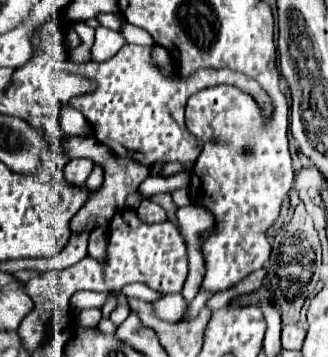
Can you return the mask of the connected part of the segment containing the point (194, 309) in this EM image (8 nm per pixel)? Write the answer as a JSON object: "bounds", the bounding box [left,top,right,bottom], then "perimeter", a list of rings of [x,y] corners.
{"bounds":[185,292,214,322],"perimeter":[[[199,292],[191,304],[189,304],[189,310],[187,310],[187,318],[185,318],[185,322],[193,320],[193,318],[201,312],[201,309],[204,308],[207,300],[209,300],[213,294],[214,293],[212,292]]]}

